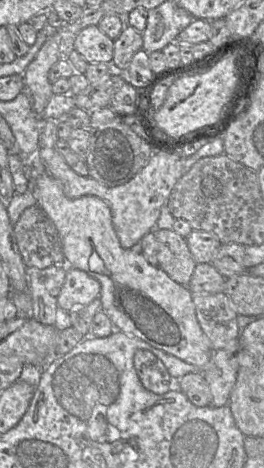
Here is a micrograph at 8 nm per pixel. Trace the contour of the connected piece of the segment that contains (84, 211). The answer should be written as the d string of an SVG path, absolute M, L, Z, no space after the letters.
M48 172L31 183L36 204L54 223L65 262L88 273L100 283L99 299L115 330L137 337L151 346L195 365L203 371L213 350L196 317L192 292L172 280L142 253L140 242L132 249L121 246L110 206L97 196L68 198L61 183Z

